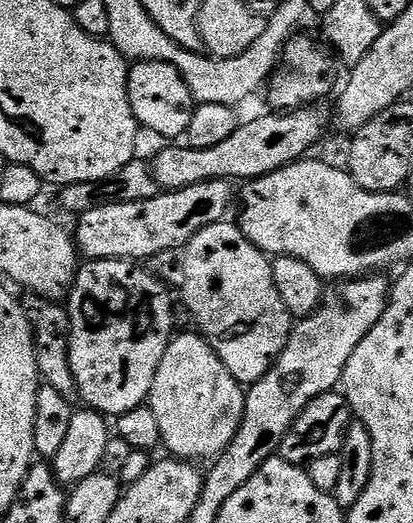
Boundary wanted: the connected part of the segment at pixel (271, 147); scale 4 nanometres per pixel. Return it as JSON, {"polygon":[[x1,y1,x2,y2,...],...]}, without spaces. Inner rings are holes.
{"polygon":[[319,104,306,109,268,111,265,117,245,120,230,135,230,139,205,149,190,149,180,143,172,143,151,162,152,173,158,179,161,190,185,189,203,181,227,181,247,183,255,177,270,175,287,165,301,160,320,140,330,125,330,113],[181,145,181,146,180,146]]}

